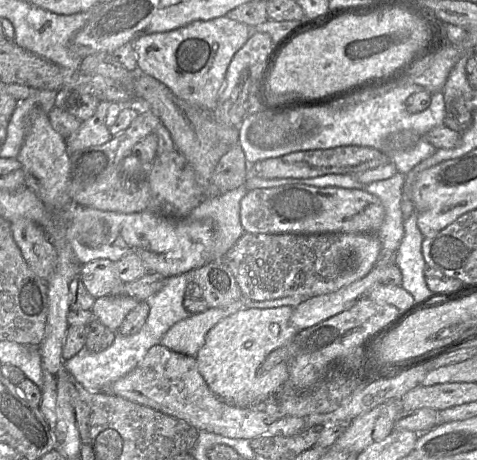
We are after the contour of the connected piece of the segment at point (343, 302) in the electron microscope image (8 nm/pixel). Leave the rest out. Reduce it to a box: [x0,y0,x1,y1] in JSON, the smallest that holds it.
[291,259,394,332]

